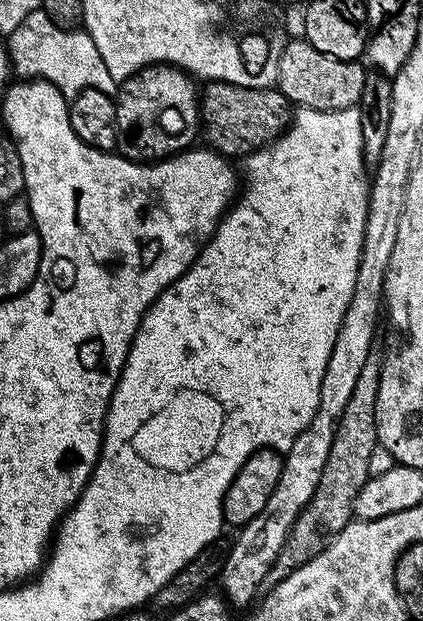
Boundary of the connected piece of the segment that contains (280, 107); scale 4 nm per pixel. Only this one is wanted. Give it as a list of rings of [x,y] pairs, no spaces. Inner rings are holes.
[[[211,81],[203,89],[200,105],[200,122],[203,131],[208,131],[212,151],[219,152],[225,158],[240,156],[246,158],[259,148],[271,144],[288,127],[293,105],[287,97],[275,87],[243,88],[226,82]]]

